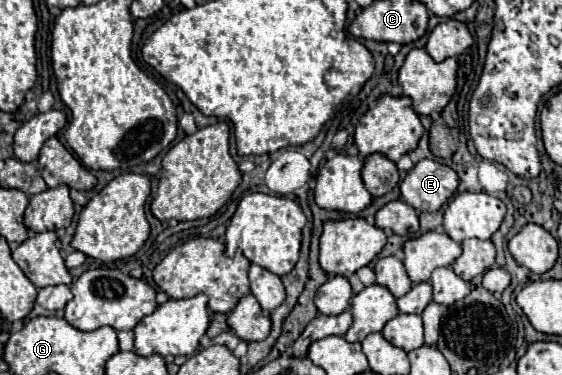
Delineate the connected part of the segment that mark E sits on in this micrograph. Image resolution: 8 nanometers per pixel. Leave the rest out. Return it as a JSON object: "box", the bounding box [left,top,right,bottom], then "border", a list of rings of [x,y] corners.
{"box":[400,159,458,211],"border":[[[420,159],[402,179],[400,193],[408,205],[420,211],[438,211],[456,191],[458,173],[436,161]]]}

